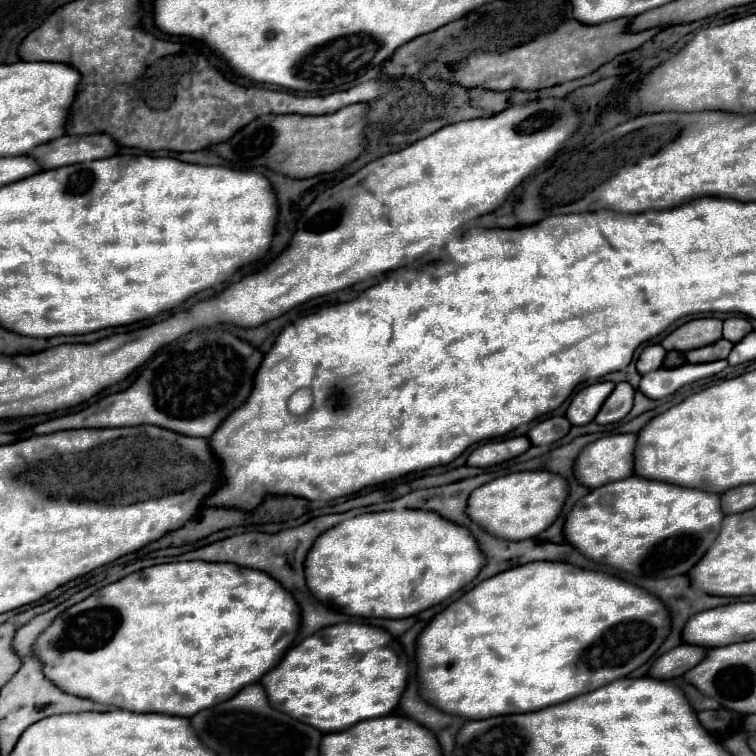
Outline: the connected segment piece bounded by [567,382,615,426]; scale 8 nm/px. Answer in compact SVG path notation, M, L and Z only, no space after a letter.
M597 382L581 388L567 408L567 420L571 420L573 426L589 424L597 416L603 400L611 394L613 388L615 388L613 382Z

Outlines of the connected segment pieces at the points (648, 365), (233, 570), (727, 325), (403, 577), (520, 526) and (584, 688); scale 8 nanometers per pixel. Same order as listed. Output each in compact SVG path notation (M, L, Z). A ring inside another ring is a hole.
M653 344L653 346L647 346L639 360L637 360L637 370L641 374L647 374L651 370L657 370L663 364L663 356L665 356L665 348L661 344Z
M201 560L171 562L171 564L159 564L159 566L133 572L113 584L99 588L89 598L67 608L37 636L33 644L33 654L43 664L43 676L47 676L47 680L51 680L57 688L63 688L63 692L71 692L73 696L87 696L101 704L109 704L129 712L157 712L157 714L191 718L195 712L201 712L203 708L213 708L215 704L229 700L243 686L259 682L263 674L267 674L273 666L277 666L285 650L291 646L291 642L297 636L299 618L301 618L301 612L293 596L287 594L287 590L281 588L281 584L277 584L277 580L273 580L265 572L241 568L237 564L227 564L227 562L201 562Z
M733 316L733 318L727 318L727 320L723 322L723 338L729 340L729 342L733 342L733 344L737 344L737 342L739 342L743 336L747 336L751 330L753 330L753 328L751 328L751 322L749 322L747 318L737 318L737 316Z
M389 510L355 516L323 532L307 554L305 580L317 600L329 602L349 616L407 618L443 602L467 586L481 568L483 554L465 528L429 510Z
M547 470L513 472L473 490L467 500L465 512L475 524L479 524L495 538L499 536L501 540L525 540L535 538L539 532L543 532L555 522L565 498L567 482L559 474L551 474Z
M531 562L523 564L505 572L499 572L469 592L465 592L461 598L457 598L453 604L449 604L445 610L441 610L433 620L425 626L425 630L417 638L417 678L419 678L419 694L425 702L431 706L437 706L445 714L463 716L469 720L483 720L491 716L507 716L507 714L523 714L523 712L535 712L539 708L547 708L559 702L565 702L569 698L575 698L579 694L591 692L595 688L601 688L617 678L623 678L631 674L635 668L645 664L655 650L661 646L665 636L669 634L669 612L667 608L649 592L643 588L633 586L631 582L619 580L615 576L609 576L605 572L589 572L571 568L563 562Z

